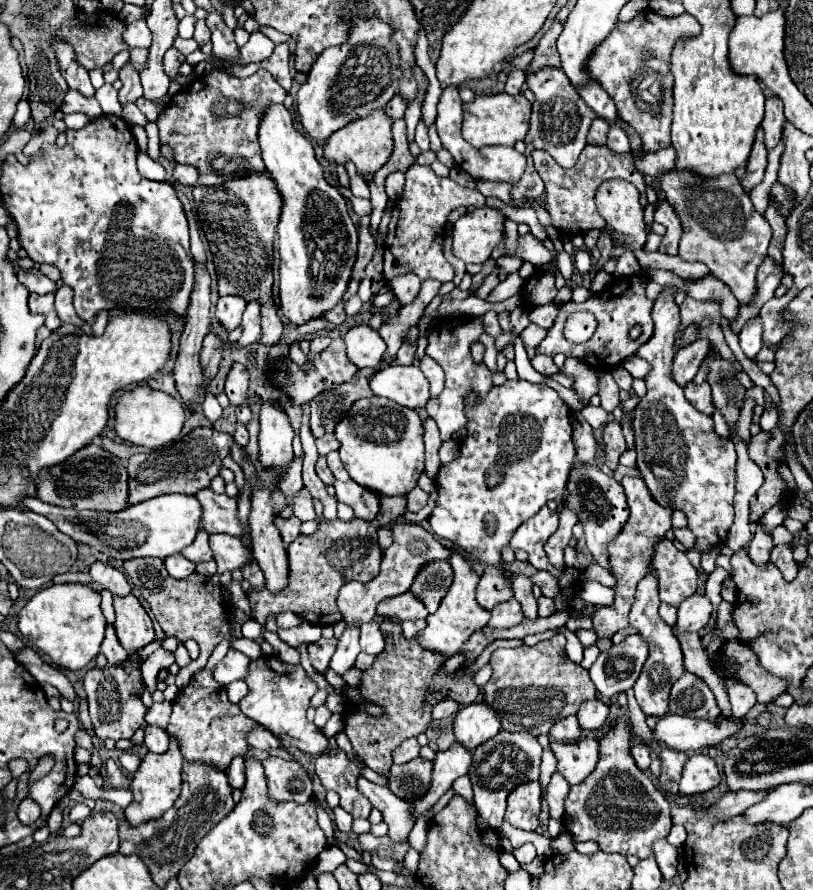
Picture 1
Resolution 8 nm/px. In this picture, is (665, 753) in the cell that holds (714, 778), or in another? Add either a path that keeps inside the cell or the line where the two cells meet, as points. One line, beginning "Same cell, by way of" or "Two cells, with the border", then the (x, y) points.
Two cells, with the border (679, 796), (679, 781), (682, 777), (684, 766), (688, 763), (690, 754)

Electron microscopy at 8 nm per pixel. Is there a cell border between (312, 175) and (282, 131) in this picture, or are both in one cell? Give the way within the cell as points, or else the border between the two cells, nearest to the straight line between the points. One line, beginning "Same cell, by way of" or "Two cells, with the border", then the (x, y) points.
Same cell, by way of (288, 161)

